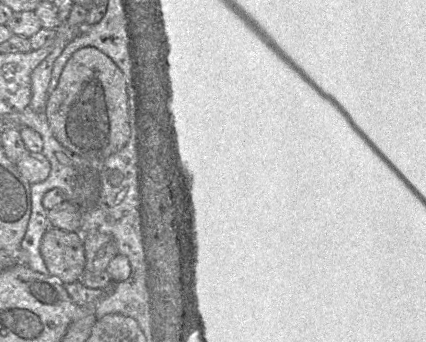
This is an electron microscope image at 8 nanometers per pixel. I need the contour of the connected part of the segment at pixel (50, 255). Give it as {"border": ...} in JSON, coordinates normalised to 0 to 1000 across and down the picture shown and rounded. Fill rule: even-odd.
{"border":[[[113,667],[96,713],[94,740],[113,789],[146,830],[185,819],[200,784],[192,684],[134,667]]]}

